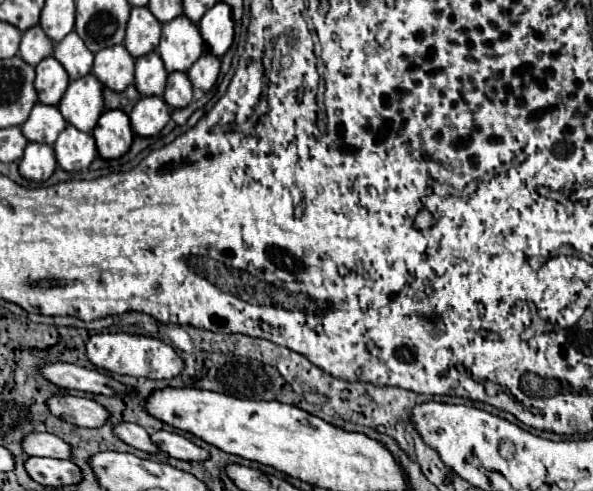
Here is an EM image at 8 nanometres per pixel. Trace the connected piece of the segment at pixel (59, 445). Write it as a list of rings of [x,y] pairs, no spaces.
[[[31,432],[23,436],[23,452],[27,456],[49,456],[49,458],[71,458],[69,444],[53,434],[39,434]]]

